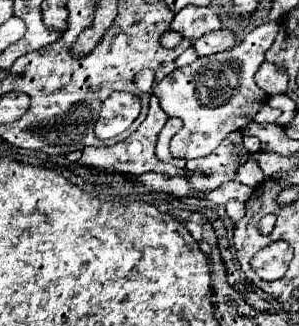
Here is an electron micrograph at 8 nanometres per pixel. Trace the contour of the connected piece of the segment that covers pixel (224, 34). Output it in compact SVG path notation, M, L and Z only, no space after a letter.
M218 29L218 31L210 31L202 39L198 39L194 43L194 49L196 49L198 57L206 57L206 55L212 55L212 53L226 51L226 49L234 47L234 43L236 43L234 31L230 31L230 29Z

